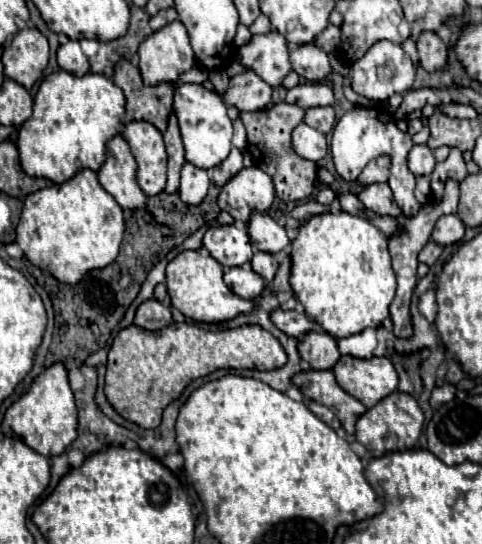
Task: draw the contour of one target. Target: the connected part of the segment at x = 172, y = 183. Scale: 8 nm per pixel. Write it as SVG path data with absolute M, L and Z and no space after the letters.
M171 114L169 116L169 126L167 132L163 134L165 138L165 148L167 148L167 156L169 156L169 170L167 170L167 194L175 194L179 190L179 178L181 178L181 168L185 164L185 150L183 150L183 142L181 142L181 132L179 132L179 124L177 118Z

